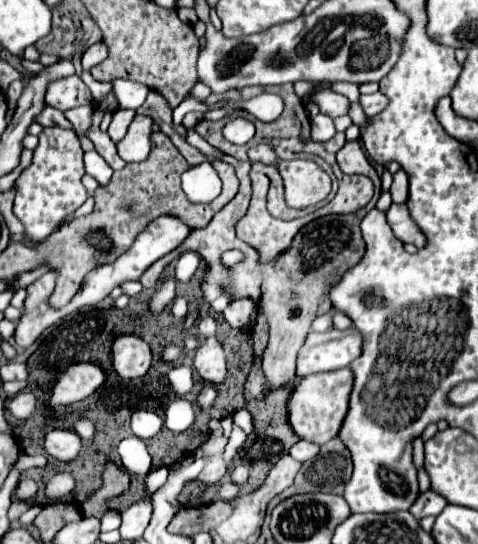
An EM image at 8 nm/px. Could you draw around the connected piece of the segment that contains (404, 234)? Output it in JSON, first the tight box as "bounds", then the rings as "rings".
{"bounds":[387,204,427,248],"rings":[[[391,204],[387,212],[387,222],[393,228],[395,236],[401,238],[405,244],[415,244],[417,248],[423,248],[427,244],[425,234],[419,230],[415,220],[411,220],[407,204]]]}

